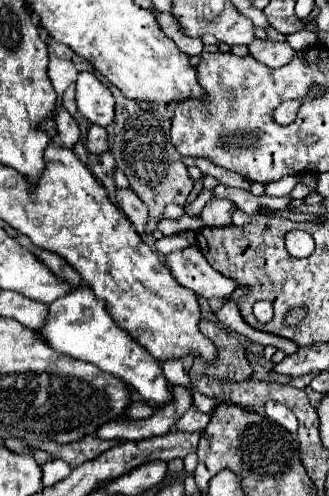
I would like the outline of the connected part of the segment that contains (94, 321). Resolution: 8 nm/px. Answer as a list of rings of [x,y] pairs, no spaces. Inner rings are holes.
[[[85,285],[77,287],[69,295],[63,295],[61,299],[55,299],[49,305],[47,323],[45,327],[37,329],[37,335],[57,353],[89,361],[101,371],[123,379],[127,385],[133,385],[145,401],[169,403],[173,399],[161,363],[153,359],[153,355],[149,355],[145,347],[135,343],[129,333],[125,333],[121,327],[117,327],[117,323],[113,323],[113,317],[105,311],[105,303],[95,299],[93,291]]]

